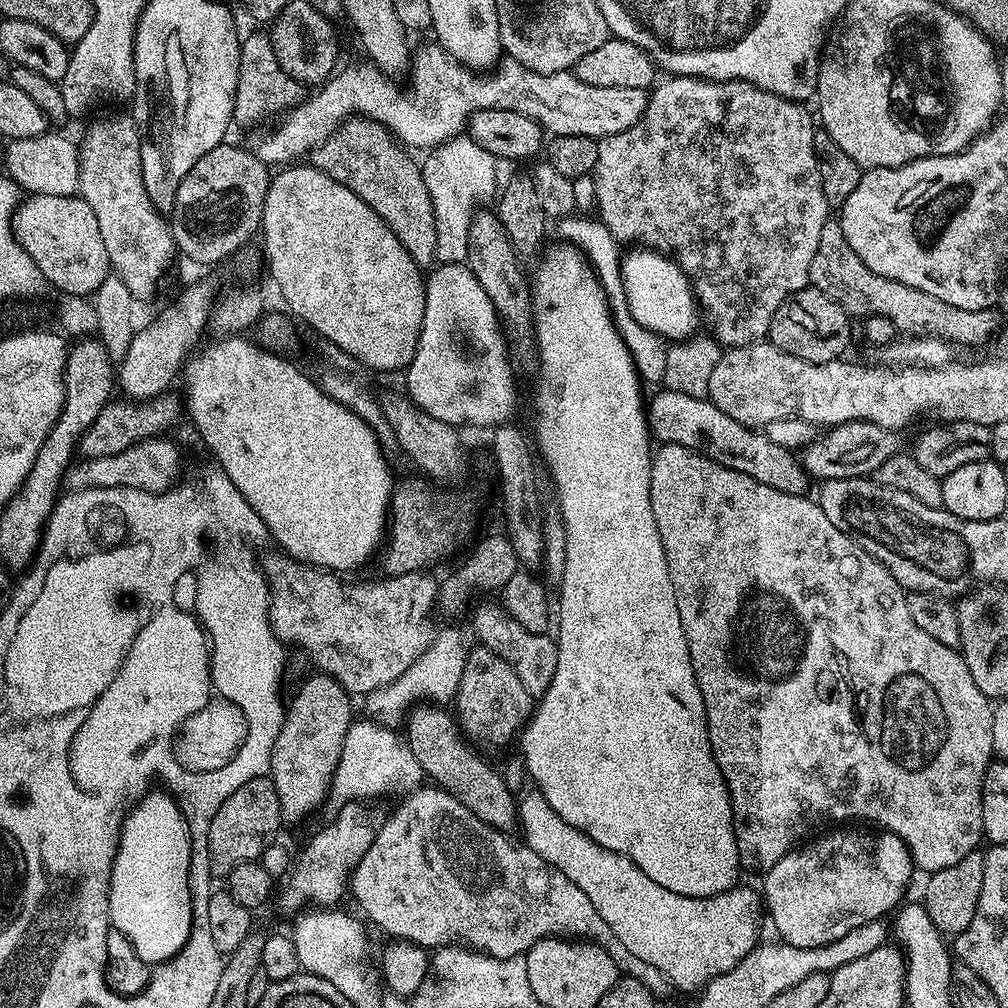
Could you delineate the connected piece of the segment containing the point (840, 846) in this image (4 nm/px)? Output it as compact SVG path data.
M881 831L879 835L876 845L867 848L863 838L852 832L828 832L825 836L810 841L805 848L797 847L788 852L778 862L774 862L770 871L763 873L762 900L766 905L767 915L768 912L772 915L772 924L780 935L777 937L783 943L822 946L826 942L834 942L850 934L854 926L887 917L887 912L891 913L905 899L904 891L912 880L912 872L914 873L912 855L893 832Z

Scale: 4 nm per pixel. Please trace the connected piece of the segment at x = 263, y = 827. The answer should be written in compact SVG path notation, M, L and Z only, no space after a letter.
M262 775L238 786L238 790L218 806L208 827L208 856L212 860L213 873L226 874L248 860L259 861L266 846L277 839L280 824L280 799L271 778Z

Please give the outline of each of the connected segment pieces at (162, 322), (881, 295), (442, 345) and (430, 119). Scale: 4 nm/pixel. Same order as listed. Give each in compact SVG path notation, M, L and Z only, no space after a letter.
M192 284L181 294L180 300L174 301L157 320L150 321L145 328L137 327L130 350L126 350L124 359L118 364L119 391L121 388L125 392L121 393L132 402L152 400L167 393L186 357L197 347L195 344L199 342L200 335L209 327L213 307L214 292L212 296L206 285Z
M830 218L822 226L822 235L818 237L818 250L814 250L814 262L810 262L808 275L811 287L822 290L834 302L844 307L852 318L881 316L894 322L897 333L904 336L933 336L939 340L947 340L953 346L959 344L980 344L997 335L1002 321L993 309L958 310L958 306L950 306L942 302L942 298L934 298L934 294L926 294L922 290L914 290L902 282L894 282L890 278L882 278L850 250L850 242L846 242L846 234L842 234L839 219Z
M440 264L437 269L437 272L427 273L426 276L422 330L416 342L416 352L412 355L412 361L406 367L406 374L408 374L407 395L426 414L430 414L447 424L457 426L463 426L463 424L488 424L487 426L496 426L501 422L511 421L513 419L512 411L516 408L516 380L512 377L512 368L508 365L508 352L504 349L506 336L502 331L501 318L497 315L496 308L492 305L490 298L487 297L486 290L482 290L478 278L474 278L474 274L467 266L464 264Z
M431 42L425 48L415 49L414 55L410 60L410 68L412 64L412 88L404 89L399 88L391 79L393 78L389 73L386 73L378 67L377 64L369 62L367 59L362 58L357 64L345 63L343 67L339 69L335 74L328 77L323 84L319 85L315 89L316 92L312 97L309 95L307 98L301 99L300 103L293 104L291 108L287 109L279 117L280 121L277 122L276 128L272 128L260 141L254 145L254 151L256 157L263 164L269 166L284 166L289 163L288 156L296 156L292 158L300 158L303 154L311 153L312 149L316 147L317 144L323 142L326 137L328 137L331 132L335 132L337 128L346 120L353 119L357 116L365 120L374 120L376 123L387 128L396 138L399 140L401 145L407 146L409 149L417 150L416 148L424 148L423 150L431 150L437 148L439 144L446 143L450 138L461 135L467 129L469 118L474 115L478 110L486 110L487 108L505 108L506 110L514 110L518 114L526 114L530 118L534 118L540 123L540 127L551 133L552 136L565 136L566 134L582 134L583 136L590 136L593 138L603 138L606 136L613 136L618 134L622 130L626 130L630 126L634 126L634 122L638 122L638 118L642 116L646 106L648 105L649 93L642 88L623 88L622 86L590 86L586 82L582 82L576 77L571 71L567 72L535 72L530 70L526 66L522 66L518 61L511 58L504 58L499 61L491 70L485 71L481 74L479 71L467 68L464 64L460 63L459 60L455 60L442 46L439 42Z

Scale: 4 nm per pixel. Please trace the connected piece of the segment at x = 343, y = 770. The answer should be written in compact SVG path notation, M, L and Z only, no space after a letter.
M357 719L346 734L342 754L338 758L336 772L333 773L326 795L329 813L335 814L351 800L364 800L367 796L380 796L403 782L404 776L417 775L416 759L407 743L395 736L391 727L371 719Z

